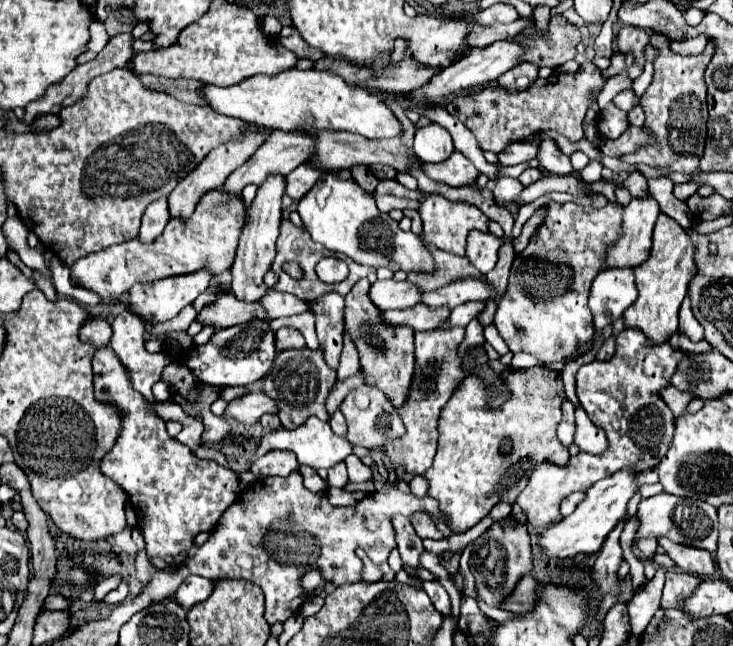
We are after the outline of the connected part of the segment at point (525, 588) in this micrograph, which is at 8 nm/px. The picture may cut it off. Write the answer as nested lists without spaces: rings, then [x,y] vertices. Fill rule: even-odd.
[[[526,575],[518,581],[518,585],[514,587],[514,593],[510,593],[510,597],[506,597],[506,601],[502,601],[500,609],[512,611],[512,613],[526,613],[534,607],[536,591],[538,591],[538,583],[534,581],[534,577]]]

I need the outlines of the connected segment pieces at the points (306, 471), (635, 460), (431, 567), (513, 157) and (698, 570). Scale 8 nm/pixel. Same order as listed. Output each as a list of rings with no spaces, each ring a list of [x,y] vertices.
[[[300,465],[298,471],[302,474],[304,486],[310,491],[318,493],[329,489],[326,479],[322,479],[313,468]]]
[[[624,329],[616,335],[616,353],[612,359],[592,361],[578,369],[576,395],[590,421],[606,433],[608,451],[596,456],[581,450],[576,456],[571,456],[564,467],[550,461],[538,463],[528,475],[528,485],[516,499],[516,503],[526,511],[530,525],[546,527],[554,521],[560,521],[560,501],[564,497],[574,491],[586,491],[596,481],[624,467],[644,471],[654,469],[660,463],[660,459],[670,449],[674,435],[674,415],[656,391],[670,385],[670,377],[682,357],[684,353],[672,349],[668,343],[648,347],[642,331]]]
[[[424,551],[424,553],[420,555],[420,567],[436,573],[436,575],[442,579],[444,585],[448,583],[448,571],[442,569],[442,565],[440,565],[440,561],[438,561],[438,555],[434,555],[434,553],[430,553],[430,551]]]
[[[530,139],[530,141],[522,141],[522,143],[514,143],[506,149],[506,153],[498,155],[498,165],[518,165],[518,163],[528,163],[538,155],[538,147],[540,141],[538,139]]]
[[[666,537],[658,539],[658,543],[664,547],[664,551],[670,555],[670,559],[676,561],[676,565],[682,571],[686,571],[690,575],[700,575],[702,579],[716,575],[714,555],[710,551],[702,551],[702,549],[678,545],[678,543],[668,541]]]

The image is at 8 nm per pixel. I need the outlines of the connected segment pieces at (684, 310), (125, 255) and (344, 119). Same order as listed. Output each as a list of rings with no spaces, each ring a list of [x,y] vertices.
[[[686,297],[682,301],[682,307],[680,307],[680,331],[684,335],[688,335],[692,341],[700,341],[704,337],[704,331],[702,331],[702,325],[696,321],[696,317],[692,315],[692,309],[690,309],[690,299]]]
[[[212,189],[210,193],[204,193],[194,209],[194,213],[188,219],[182,217],[172,217],[166,225],[166,229],[162,231],[160,237],[156,237],[150,245],[142,243],[138,237],[130,239],[126,243],[120,245],[112,245],[100,253],[92,253],[84,259],[78,259],[72,267],[70,267],[70,275],[74,281],[78,281],[78,285],[82,285],[84,289],[90,289],[98,294],[104,304],[117,302],[118,297],[125,293],[136,283],[146,284],[153,283],[158,279],[164,279],[170,276],[178,276],[190,274],[198,269],[206,269],[212,275],[220,275],[222,271],[230,269],[236,257],[236,247],[238,247],[238,237],[242,233],[244,221],[246,221],[246,211],[248,207],[242,201],[242,195],[238,197],[226,197],[226,193],[222,193],[222,189]]]
[[[288,69],[274,77],[256,75],[230,87],[206,85],[204,97],[214,111],[264,129],[338,129],[364,135],[366,139],[386,139],[402,133],[400,121],[378,95],[372,95],[364,87],[348,85],[342,77],[318,69]]]

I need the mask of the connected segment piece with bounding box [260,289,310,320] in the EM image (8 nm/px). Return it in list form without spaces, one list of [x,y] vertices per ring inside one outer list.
[[[270,289],[268,295],[264,295],[260,299],[260,303],[262,303],[262,307],[266,307],[268,320],[301,314],[308,311],[308,307],[310,307],[308,303],[300,301],[298,297],[284,295],[284,293],[278,293],[274,289]]]

